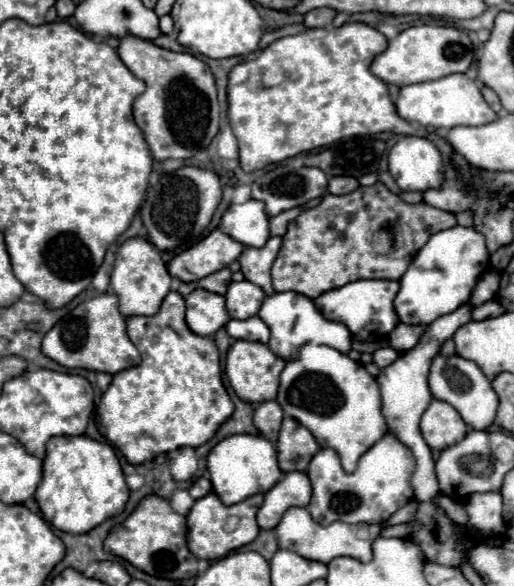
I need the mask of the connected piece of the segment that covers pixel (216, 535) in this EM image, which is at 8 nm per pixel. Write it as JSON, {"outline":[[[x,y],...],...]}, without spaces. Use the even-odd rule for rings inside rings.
{"outline":[[[208,493],[204,499],[198,499],[186,517],[188,519],[188,549],[198,559],[212,561],[212,559],[226,557],[230,551],[236,551],[236,549],[252,543],[260,533],[260,527],[256,523],[256,511],[260,509],[262,501],[264,501],[262,495],[254,495],[242,503],[224,505],[216,493]],[[235,515],[240,517],[238,529],[236,529]]]}

